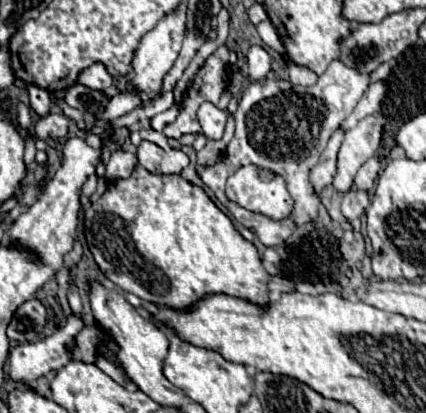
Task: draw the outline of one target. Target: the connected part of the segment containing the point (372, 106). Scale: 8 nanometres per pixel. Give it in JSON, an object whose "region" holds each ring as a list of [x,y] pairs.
{"region":[[[375,82],[369,86],[369,90],[365,92],[365,96],[359,100],[359,104],[355,106],[355,110],[341,122],[341,130],[349,130],[353,128],[361,118],[365,118],[367,114],[373,114],[381,108],[381,102],[385,98],[385,82]]]}

